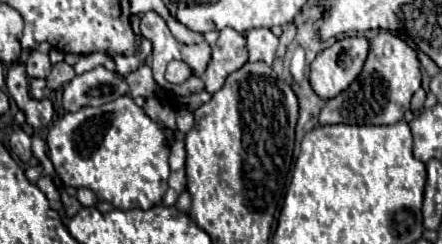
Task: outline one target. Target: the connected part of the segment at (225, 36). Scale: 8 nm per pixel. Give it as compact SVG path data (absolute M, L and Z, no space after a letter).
M235 29L219 31L219 39L213 47L213 59L203 75L205 89L209 93L219 91L225 85L225 79L241 69L249 59L245 35L239 35Z

